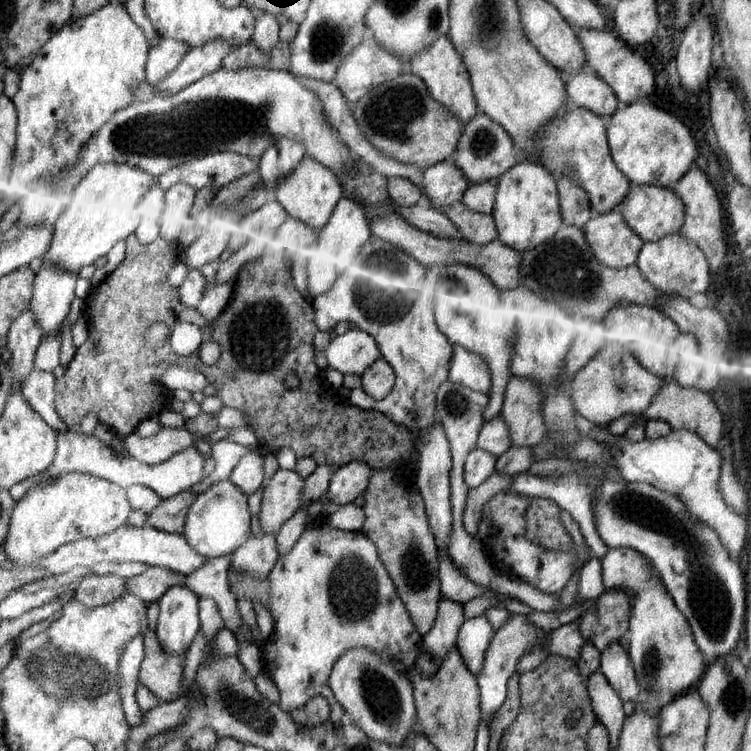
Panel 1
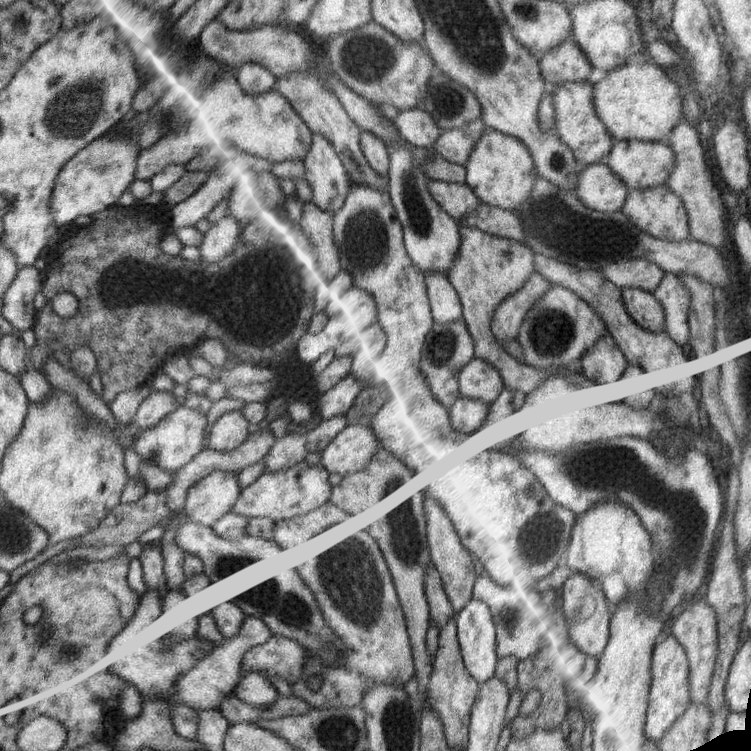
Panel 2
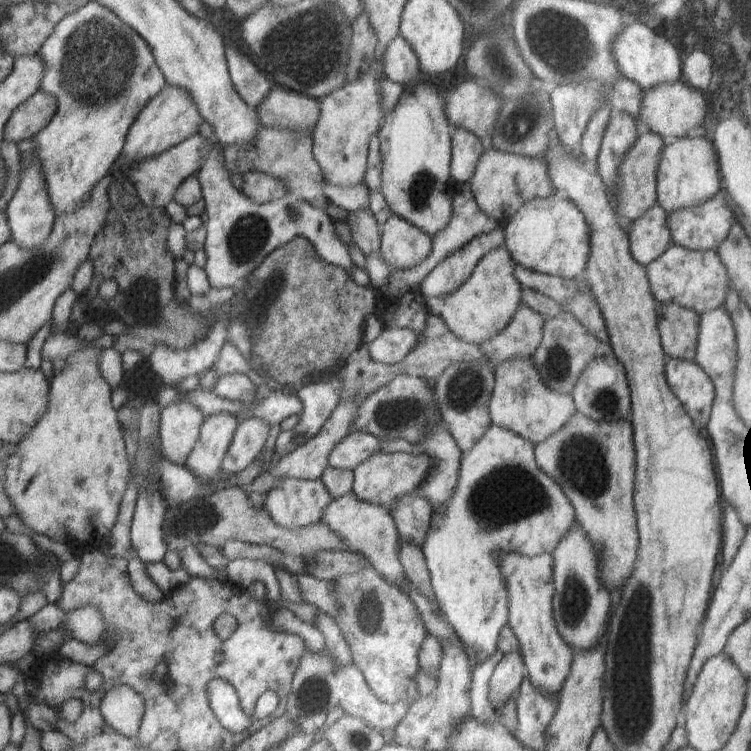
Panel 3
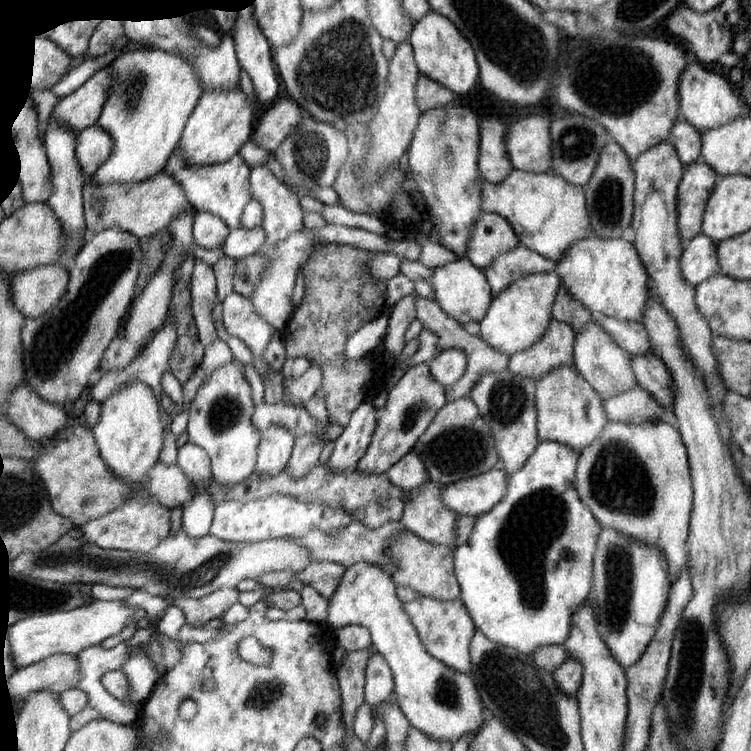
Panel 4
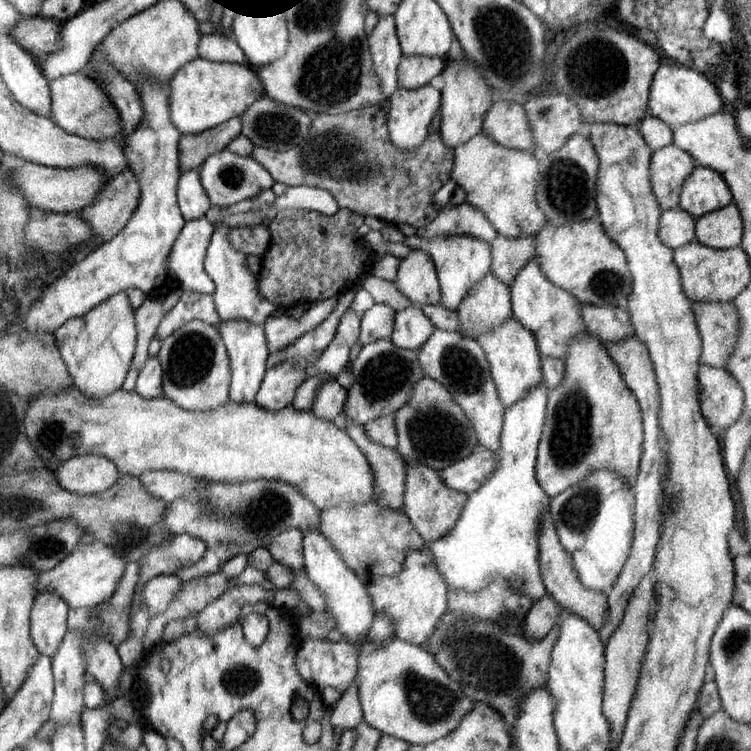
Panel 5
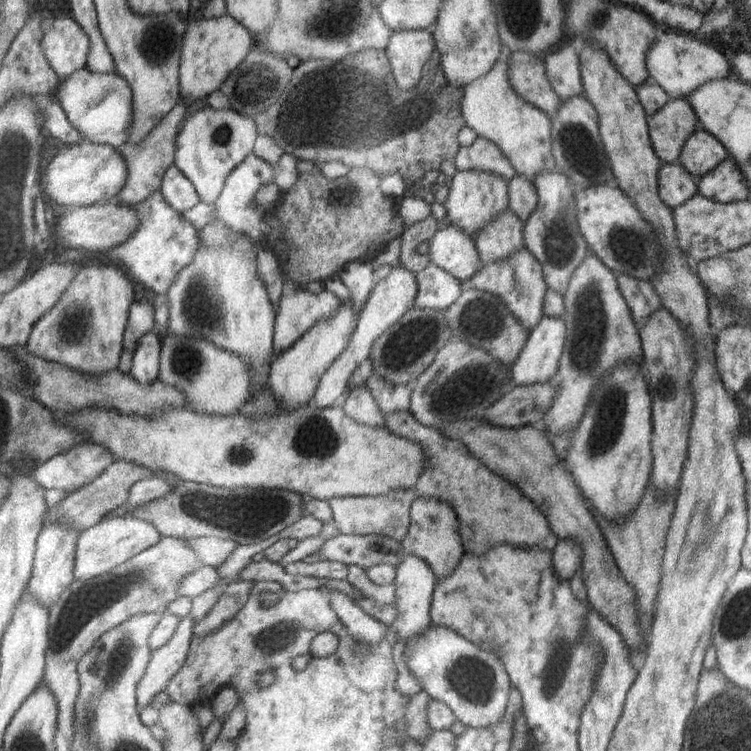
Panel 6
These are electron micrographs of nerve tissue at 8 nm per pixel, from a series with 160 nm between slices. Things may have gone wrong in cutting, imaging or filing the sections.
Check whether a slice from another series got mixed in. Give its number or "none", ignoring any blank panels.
none

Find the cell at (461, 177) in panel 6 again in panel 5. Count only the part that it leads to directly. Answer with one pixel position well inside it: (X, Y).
(461, 261)

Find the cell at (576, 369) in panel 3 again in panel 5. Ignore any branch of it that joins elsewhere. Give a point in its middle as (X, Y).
(551, 313)

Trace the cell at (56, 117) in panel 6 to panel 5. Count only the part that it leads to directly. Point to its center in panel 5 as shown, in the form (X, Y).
(23, 76)

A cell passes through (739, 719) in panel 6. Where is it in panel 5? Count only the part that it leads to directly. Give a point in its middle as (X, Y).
(723, 747)

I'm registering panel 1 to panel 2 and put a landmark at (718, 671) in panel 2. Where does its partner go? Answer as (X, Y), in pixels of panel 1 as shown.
(747, 711)

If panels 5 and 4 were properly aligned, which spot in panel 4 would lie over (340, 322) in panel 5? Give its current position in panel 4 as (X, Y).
(383, 359)

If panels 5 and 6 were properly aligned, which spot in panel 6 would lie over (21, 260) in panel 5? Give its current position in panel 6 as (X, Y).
(5, 256)

